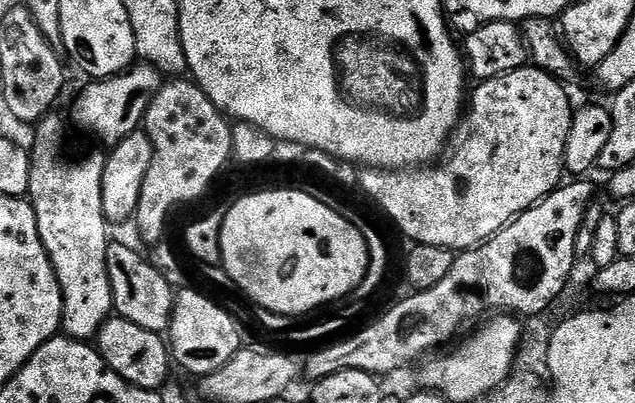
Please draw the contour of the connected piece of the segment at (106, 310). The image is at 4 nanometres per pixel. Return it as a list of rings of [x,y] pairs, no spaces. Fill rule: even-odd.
[[[47,115],[43,120],[36,122],[37,134],[35,135],[34,147],[31,150],[31,183],[29,184],[28,200],[33,206],[35,215],[37,216],[37,226],[39,227],[39,239],[43,239],[43,247],[47,251],[47,255],[51,259],[51,267],[55,271],[55,275],[59,279],[59,287],[61,288],[61,298],[63,299],[63,311],[61,312],[61,329],[64,336],[73,337],[76,341],[88,342],[90,339],[96,338],[97,332],[103,327],[103,323],[108,321],[113,313],[113,296],[111,295],[111,279],[107,275],[107,247],[111,243],[109,237],[109,229],[111,223],[103,215],[103,171],[105,170],[105,157],[85,157],[82,161],[72,161],[65,154],[65,121],[61,117],[53,117]]]

